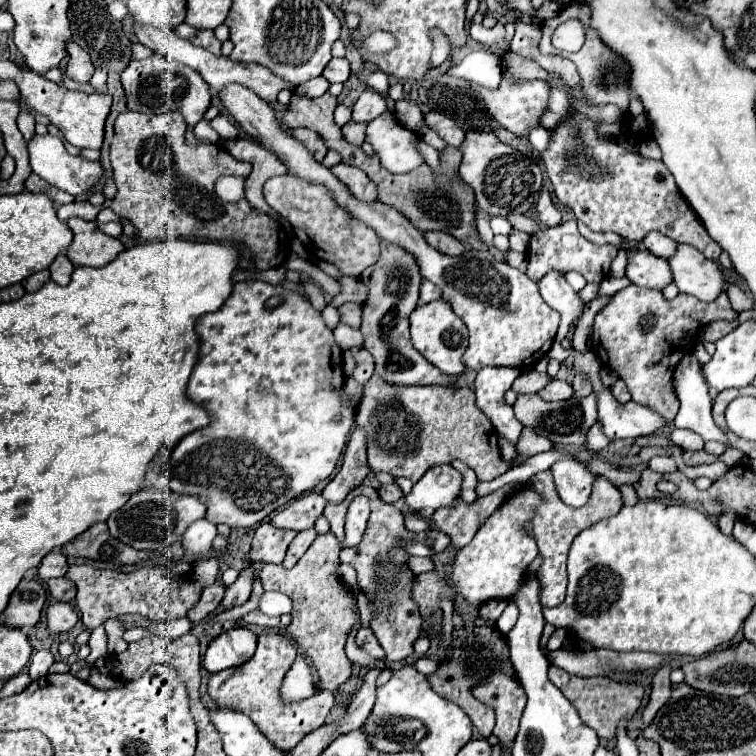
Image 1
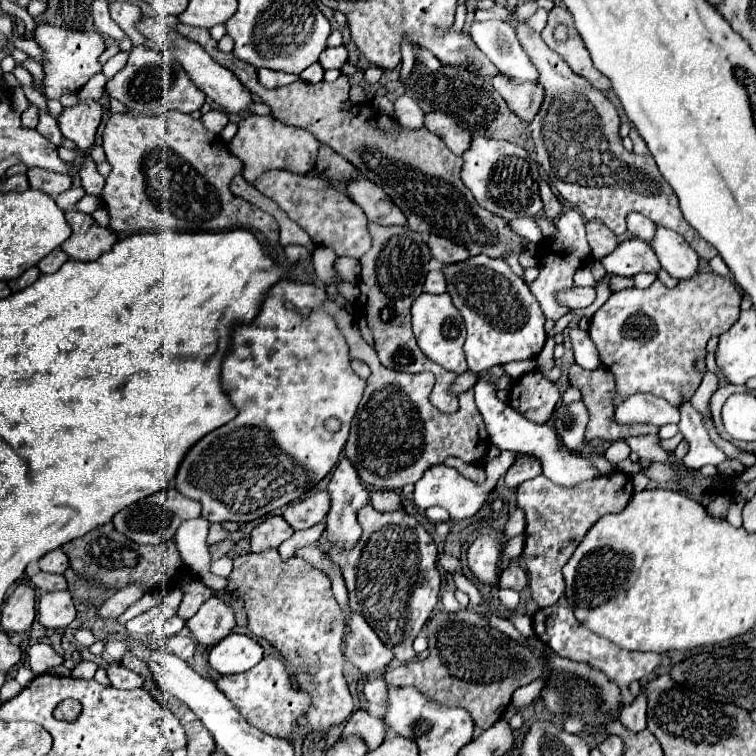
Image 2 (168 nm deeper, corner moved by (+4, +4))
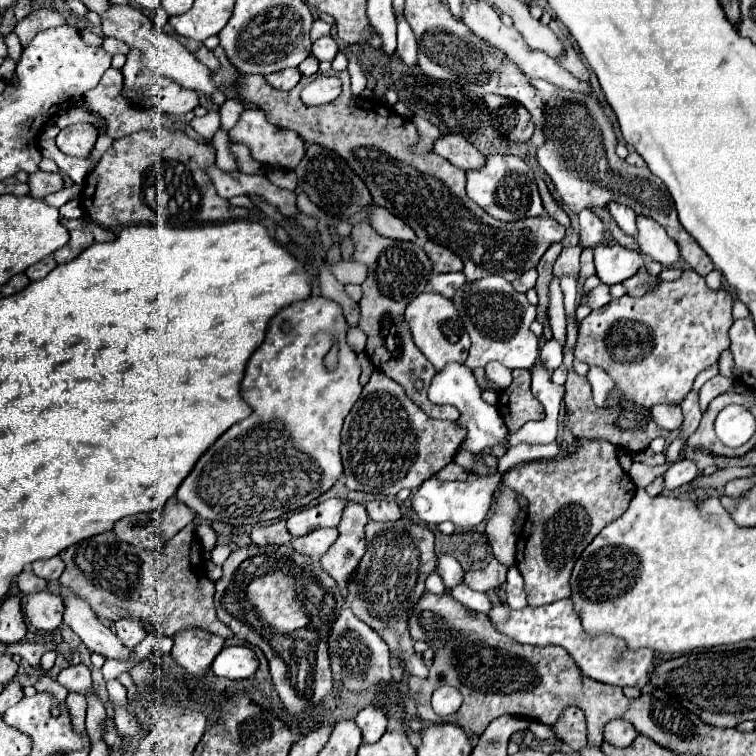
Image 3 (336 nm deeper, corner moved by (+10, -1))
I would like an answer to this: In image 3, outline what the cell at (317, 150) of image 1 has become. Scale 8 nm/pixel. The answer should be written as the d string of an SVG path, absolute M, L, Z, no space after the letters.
M248 108L248 110L242 112L238 124L230 130L230 140L232 142L244 142L246 146L250 146L254 160L258 160L260 164L276 166L276 168L294 170L304 156L302 138L292 130L284 130L284 128L278 128L278 126L270 124L260 108Z

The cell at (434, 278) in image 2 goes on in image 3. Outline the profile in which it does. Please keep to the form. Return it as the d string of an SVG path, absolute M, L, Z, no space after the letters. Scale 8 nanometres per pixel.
M448 272L448 274L432 274L430 288L446 298L452 298L460 286L466 284L466 276L462 272Z

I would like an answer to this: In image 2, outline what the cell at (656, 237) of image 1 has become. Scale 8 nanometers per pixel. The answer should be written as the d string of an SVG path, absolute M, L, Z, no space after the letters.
M630 213L628 215L628 231L634 237L642 239L642 241L648 241L650 243L654 239L654 227L656 225L648 217L644 217L640 213Z

